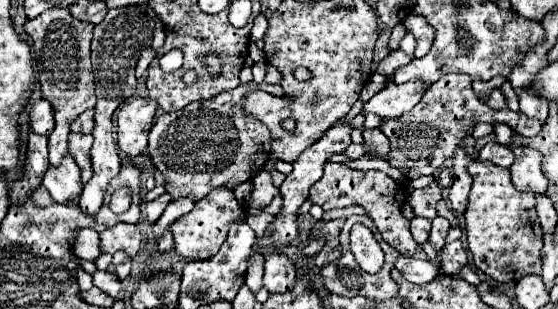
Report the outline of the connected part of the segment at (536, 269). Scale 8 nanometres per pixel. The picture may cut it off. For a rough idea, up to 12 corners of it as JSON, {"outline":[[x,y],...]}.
{"outline":[[472,161],[474,265],[498,283],[540,275],[536,199]]}

